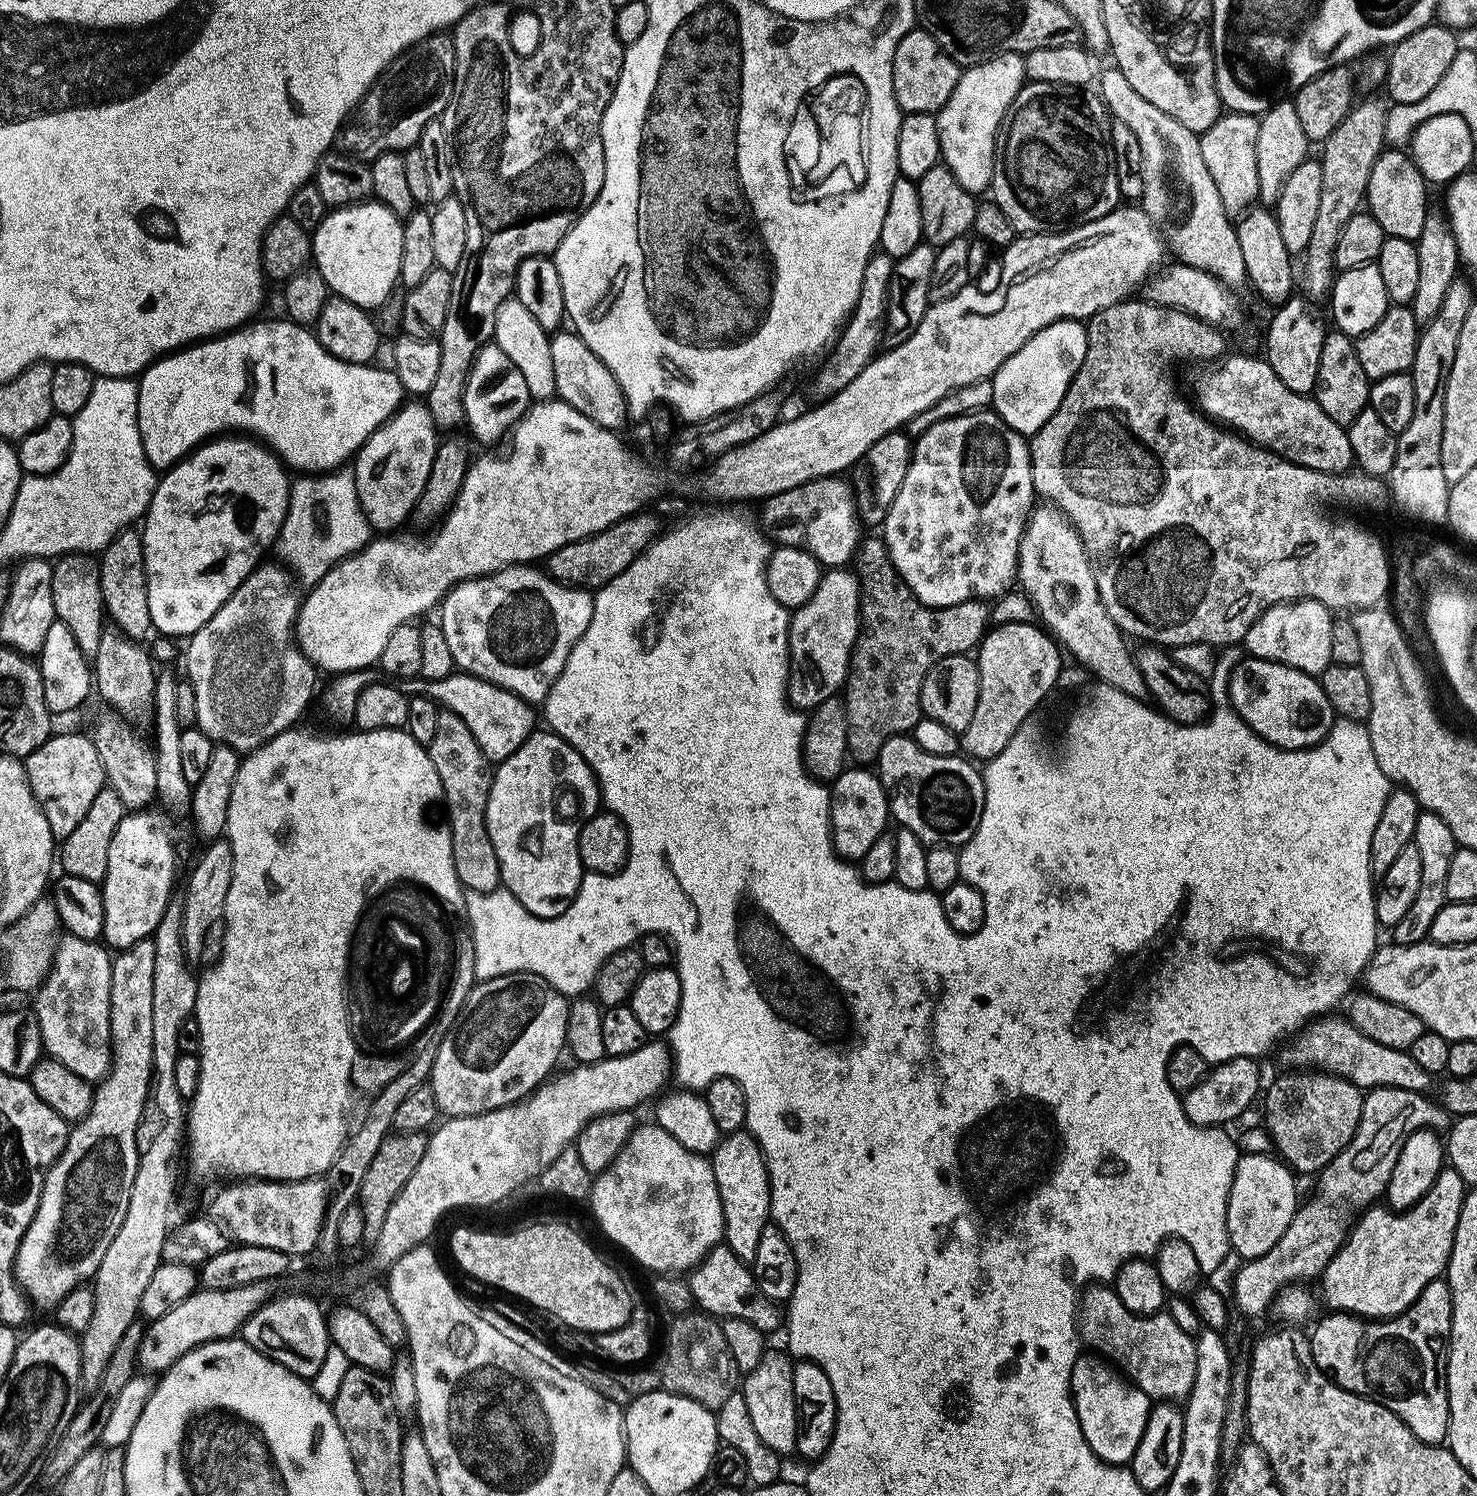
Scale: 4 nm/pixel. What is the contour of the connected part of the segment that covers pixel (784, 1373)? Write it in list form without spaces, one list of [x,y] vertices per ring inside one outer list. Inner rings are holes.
[[[769,1351],[762,1358],[756,1370],[747,1373],[742,1384],[742,1395],[746,1402],[746,1410],[750,1414],[750,1422],[754,1426],[754,1434],[770,1446],[781,1458],[797,1455],[798,1442],[798,1406],[794,1398],[794,1374],[796,1373],[793,1361],[783,1351]]]

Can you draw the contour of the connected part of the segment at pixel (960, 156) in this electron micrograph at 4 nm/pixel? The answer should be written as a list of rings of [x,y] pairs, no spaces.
[[[1009,52],[998,59],[967,69],[950,102],[935,117],[945,167],[973,194],[987,193],[996,173],[996,143],[1018,93],[1026,86],[1025,57]]]

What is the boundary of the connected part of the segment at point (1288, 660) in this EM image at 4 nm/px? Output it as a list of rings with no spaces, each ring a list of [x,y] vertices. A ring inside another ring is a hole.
[[[1299,600],[1297,604],[1279,604],[1268,611],[1264,617],[1246,634],[1243,647],[1248,648],[1247,655],[1257,660],[1269,660],[1275,664],[1285,664],[1307,676],[1319,678],[1332,664],[1330,638],[1332,637],[1333,609],[1327,604],[1313,600]]]

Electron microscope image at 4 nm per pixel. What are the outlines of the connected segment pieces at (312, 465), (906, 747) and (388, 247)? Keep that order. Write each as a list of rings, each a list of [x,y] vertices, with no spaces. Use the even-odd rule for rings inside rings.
[[[287,318],[272,320],[269,324],[253,323],[243,330],[228,333],[207,342],[201,342],[193,347],[183,349],[162,360],[157,360],[147,372],[139,377],[140,401],[138,402],[138,422],[142,430],[142,442],[146,450],[146,458],[157,470],[175,468],[181,460],[192,455],[205,442],[211,442],[225,434],[247,434],[257,441],[263,442],[275,455],[284,461],[285,465],[296,474],[327,474],[343,469],[344,464],[353,459],[363,448],[372,435],[381,431],[384,424],[406,401],[406,393],[402,382],[395,371],[384,368],[367,368],[364,364],[347,364],[347,359],[341,358],[335,352],[328,352],[322,345],[315,331],[303,328],[301,324],[294,324]]]
[[[911,735],[895,736],[890,742],[886,742],[886,746],[882,746],[882,754],[878,761],[878,775],[884,784],[884,789],[888,792],[891,819],[895,823],[897,820],[903,831],[914,834],[929,849],[962,850],[980,829],[988,787],[984,784],[983,771],[971,759],[960,754],[948,757],[928,754]]]
[[[392,222],[392,223],[396,223],[396,224],[324,224],[321,226],[320,236],[318,232],[318,270],[326,278],[326,282],[328,283],[329,293],[342,297],[342,299],[345,300],[346,302],[354,302],[354,306],[362,306],[363,308],[367,308],[369,310],[377,310],[376,308],[382,307],[383,304],[386,303],[387,300],[391,298],[392,291],[394,291],[395,288],[398,288],[398,285],[400,284],[400,271],[402,270],[402,242],[404,241],[404,224],[400,222]]]

